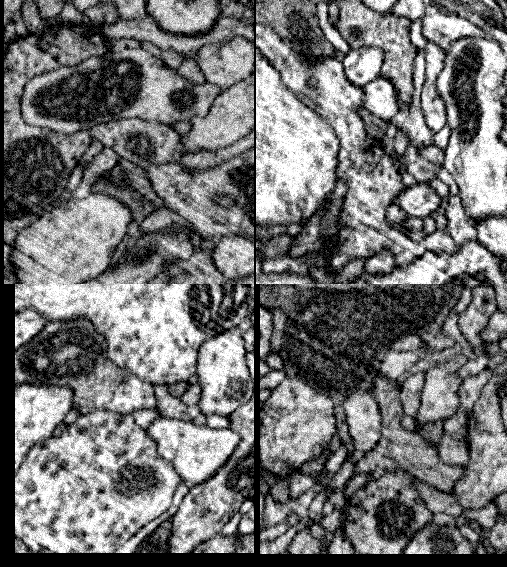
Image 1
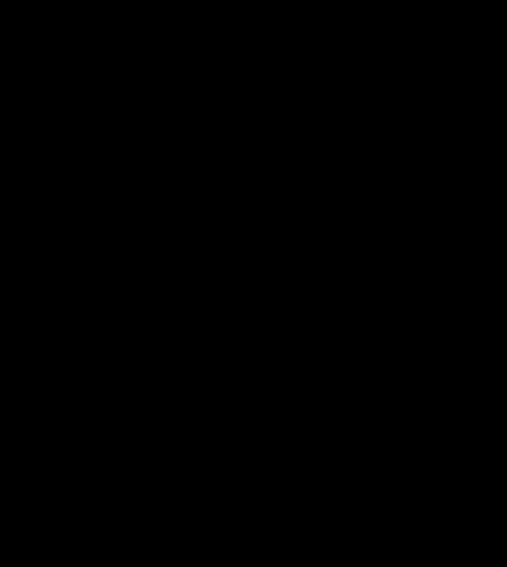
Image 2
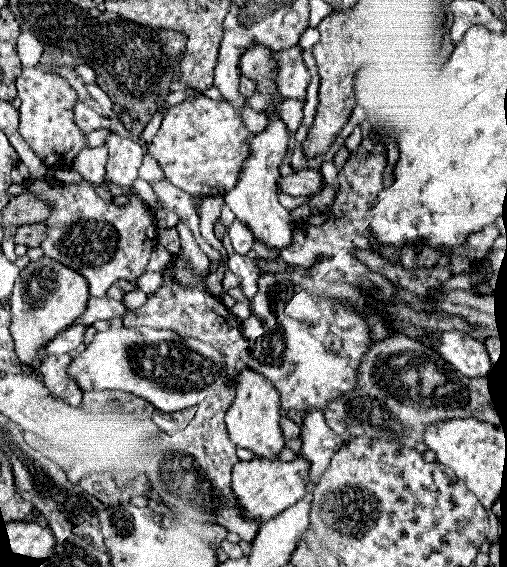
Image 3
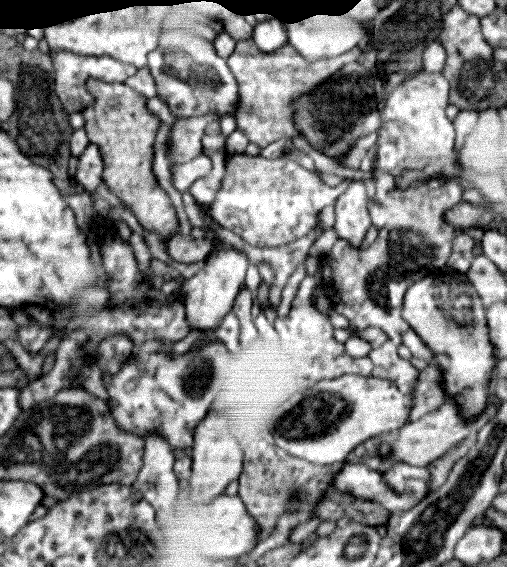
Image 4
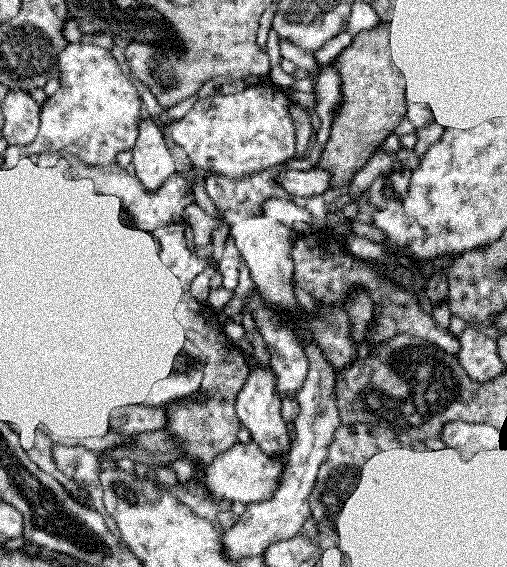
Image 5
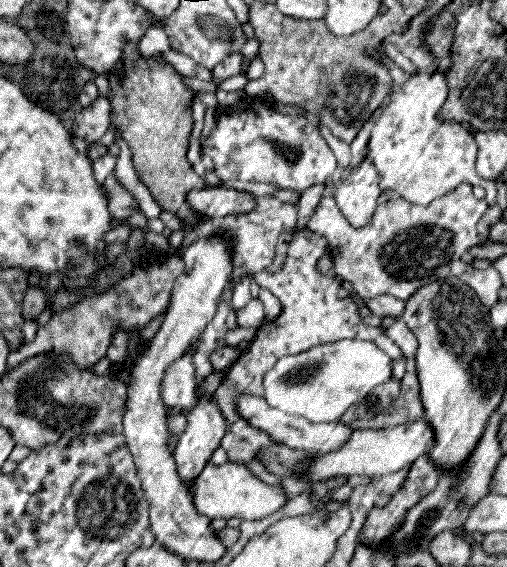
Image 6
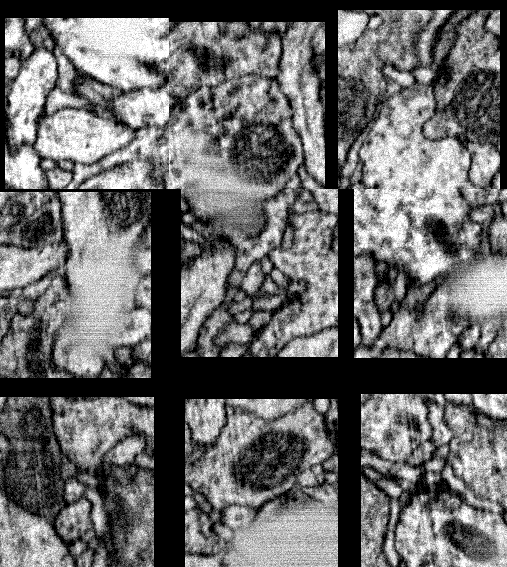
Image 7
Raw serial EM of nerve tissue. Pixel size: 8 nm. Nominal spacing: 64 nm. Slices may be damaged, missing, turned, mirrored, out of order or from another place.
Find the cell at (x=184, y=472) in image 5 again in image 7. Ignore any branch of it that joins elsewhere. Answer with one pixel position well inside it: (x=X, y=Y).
(x=58, y=99)

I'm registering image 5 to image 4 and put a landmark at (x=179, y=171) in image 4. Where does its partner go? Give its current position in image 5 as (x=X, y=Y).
(x=325, y=105)

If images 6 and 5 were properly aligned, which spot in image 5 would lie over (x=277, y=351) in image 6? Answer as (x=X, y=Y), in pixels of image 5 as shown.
(x=192, y=334)

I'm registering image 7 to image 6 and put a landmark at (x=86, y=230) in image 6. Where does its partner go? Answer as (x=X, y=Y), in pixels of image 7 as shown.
(x=439, y=210)

